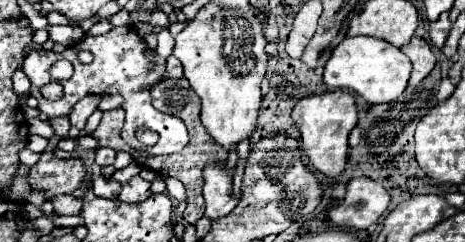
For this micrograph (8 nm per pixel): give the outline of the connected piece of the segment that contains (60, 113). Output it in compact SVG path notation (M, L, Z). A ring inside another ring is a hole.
M115 27L113 31L105 33L105 35L99 35L99 37L91 37L91 35L85 35L83 41L79 41L75 47L69 47L67 51L55 55L53 51L47 51L49 57L43 57L41 59L41 53L43 49L33 49L27 57L25 57L25 63L23 63L23 71L25 75L29 77L31 81L31 95L39 101L39 109L49 117L49 119L55 119L55 117L67 117L71 111L73 111L73 105L83 97L83 95L121 95L123 97L123 111L125 111L125 125L123 125L123 141L127 145L131 145L133 149L137 151L147 151L151 155L169 155L169 153L177 153L185 147L185 143L189 141L189 135L187 135L187 128L183 121L176 116L159 113L153 105L151 105L151 87L161 83L165 79L165 59L159 57L159 55L145 55L147 51L147 43L143 37L137 35L137 31L133 27ZM79 51L91 51L93 53L93 61L91 63L81 63L77 59L77 53ZM59 59L67 59L73 63L73 77L69 81L63 81L63 89L65 89L65 95L63 99L59 101L49 101L45 99L39 89L47 83L51 83L51 75L49 75L49 69L55 61ZM137 127L149 127L151 131L157 131L159 133L159 143L153 145L153 147L147 147L143 145L137 137L135 137L135 129Z

